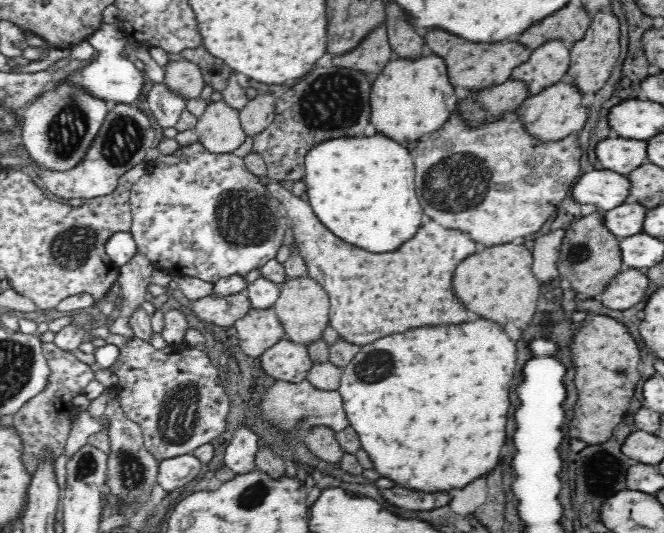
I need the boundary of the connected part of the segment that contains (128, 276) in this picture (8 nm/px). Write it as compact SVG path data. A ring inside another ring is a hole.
M137 250L137 254L125 265L119 268L117 282L121 288L122 308L120 315L110 324L109 332L122 336L134 336L128 327L128 318L132 311L136 311L145 301L147 286L151 284L155 272L152 262Z

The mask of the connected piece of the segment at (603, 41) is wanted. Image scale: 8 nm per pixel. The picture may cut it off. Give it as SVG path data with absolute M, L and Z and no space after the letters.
M602 10L593 15L586 36L570 45L570 66L564 80L572 83L582 96L597 93L605 84L620 56L620 24L611 11Z

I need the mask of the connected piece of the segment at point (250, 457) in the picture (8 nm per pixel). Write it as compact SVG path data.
M240 425L240 429L226 447L223 465L228 466L236 475L251 473L258 469L255 463L258 449L256 435L250 429Z

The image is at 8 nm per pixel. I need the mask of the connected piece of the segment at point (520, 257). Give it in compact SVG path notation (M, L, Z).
M520 242L485 248L480 254L474 254L458 264L454 272L454 294L462 300L466 310L476 312L486 320L494 320L496 324L520 324L520 320L532 322L540 294L532 262L533 254Z

